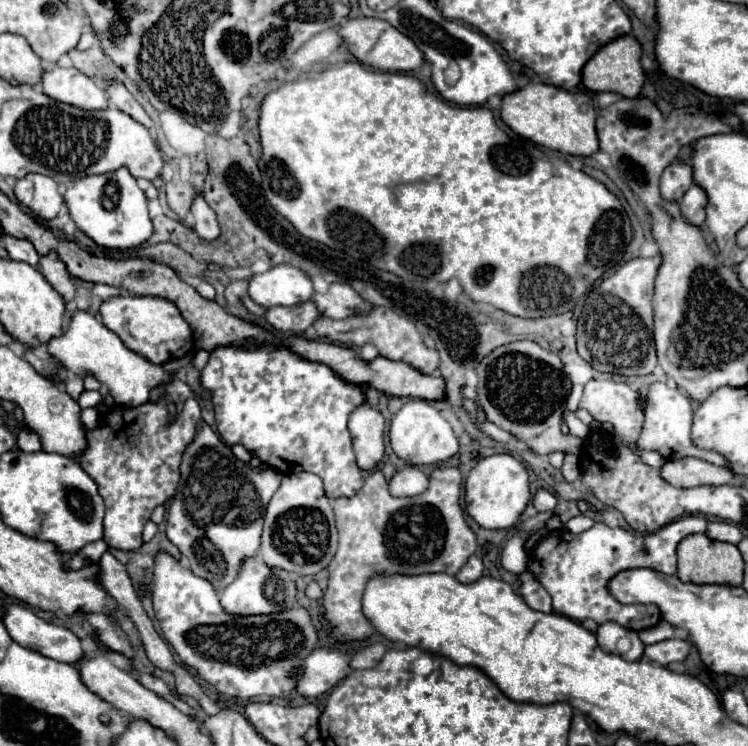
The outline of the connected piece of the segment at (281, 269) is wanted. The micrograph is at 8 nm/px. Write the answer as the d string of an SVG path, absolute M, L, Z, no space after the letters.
M278 264L268 272L254 274L248 286L248 296L264 308L294 306L310 300L312 294L314 288L308 276L290 264Z

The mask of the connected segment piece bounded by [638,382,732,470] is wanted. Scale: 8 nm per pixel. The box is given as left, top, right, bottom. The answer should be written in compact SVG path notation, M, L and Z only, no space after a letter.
M654 382L650 386L650 392L648 392L648 404L644 410L644 426L642 426L642 432L638 438L638 448L640 450L654 450L654 452L662 454L666 460L678 460L678 458L694 456L694 458L706 460L714 466L722 466L722 468L730 470L732 466L724 456L694 446L694 442L690 438L690 426L692 426L690 400L686 396L682 396L676 388L668 388L662 382Z

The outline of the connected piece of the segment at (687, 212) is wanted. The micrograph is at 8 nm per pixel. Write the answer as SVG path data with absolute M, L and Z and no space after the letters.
M694 184L694 186L684 194L684 198L682 198L682 202L680 202L682 218L684 218L688 224L700 228L700 226L704 224L704 218L706 218L706 214L704 214L706 204L708 204L708 198L706 198L704 190Z

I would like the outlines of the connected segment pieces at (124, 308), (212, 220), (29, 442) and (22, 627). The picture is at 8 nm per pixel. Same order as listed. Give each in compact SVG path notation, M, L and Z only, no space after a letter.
M116 296L106 300L100 306L100 314L102 314L102 322L106 328L110 328L114 334L118 334L118 338L134 352L142 354L144 358L148 358L154 364L164 364L168 362L172 356L188 350L190 338L192 338L192 330L186 324L186 320L182 320L182 314L178 312L178 308L174 308L174 304L170 304L170 300L162 300L162 298L154 298L154 296Z
M196 196L194 204L192 204L192 216L194 216L194 230L196 234L206 240L206 242L214 242L220 238L220 224L216 220L214 210L204 202L202 196Z
M24 428L18 434L18 448L22 452L38 452L42 450L42 442L40 442L36 432L28 432L28 428Z
M6 604L6 616L2 618L2 622L4 622L8 634L18 644L22 644L22 646L26 646L26 648L30 648L34 652L40 652L46 658L52 658L52 660L64 662L64 664L78 664L84 658L80 638L74 632L70 632L64 626L56 626L56 624L50 624L50 622L38 618L30 608L16 606L16 604Z

